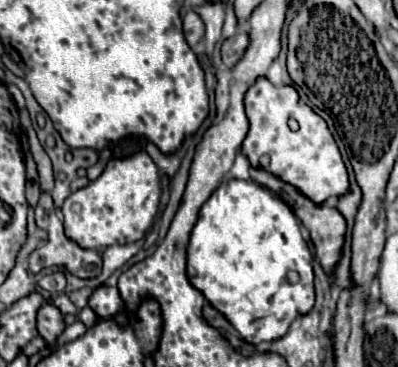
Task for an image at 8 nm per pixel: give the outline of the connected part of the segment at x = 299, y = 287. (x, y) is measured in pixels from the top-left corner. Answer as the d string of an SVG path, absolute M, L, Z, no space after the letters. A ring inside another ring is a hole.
M230 179L228 185L218 187L210 195L198 213L188 243L188 279L248 343L262 343L282 337L296 317L306 315L314 307L312 260L313 255L300 233L300 223L282 197L256 181ZM288 271L298 271L300 281L288 283Z

